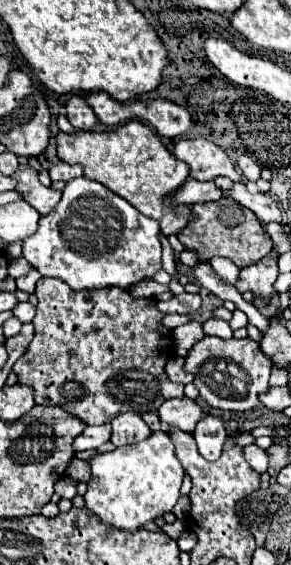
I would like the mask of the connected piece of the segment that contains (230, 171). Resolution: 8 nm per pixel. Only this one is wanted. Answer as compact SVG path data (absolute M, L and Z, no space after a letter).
M206 139L178 141L174 155L190 165L190 177L198 181L212 181L216 177L230 177L234 183L243 183L240 173L228 159L226 151Z

